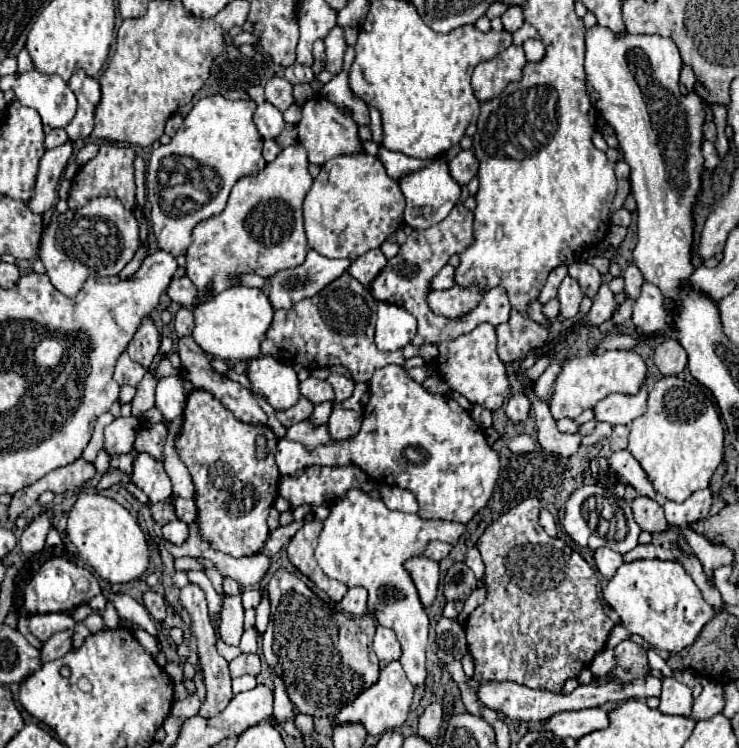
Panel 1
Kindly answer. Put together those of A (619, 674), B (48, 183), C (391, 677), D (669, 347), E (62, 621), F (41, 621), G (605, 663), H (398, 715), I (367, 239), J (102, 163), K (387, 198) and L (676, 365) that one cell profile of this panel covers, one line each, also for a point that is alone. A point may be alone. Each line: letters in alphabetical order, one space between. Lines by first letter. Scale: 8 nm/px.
A
B
C H
D L
E F
G
I K
J

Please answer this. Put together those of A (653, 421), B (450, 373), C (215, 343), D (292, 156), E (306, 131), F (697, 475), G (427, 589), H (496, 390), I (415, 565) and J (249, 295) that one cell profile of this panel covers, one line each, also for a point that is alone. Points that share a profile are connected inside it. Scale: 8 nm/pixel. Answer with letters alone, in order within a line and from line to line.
A F
B H
C J
D
E
G I

